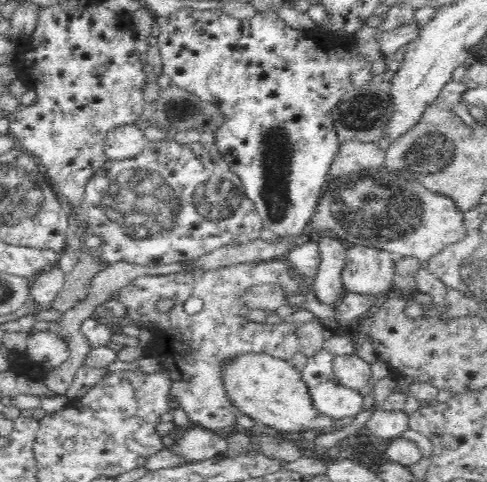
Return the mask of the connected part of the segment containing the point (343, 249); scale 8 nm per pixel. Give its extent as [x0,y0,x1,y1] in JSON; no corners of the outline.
[313,236,349,305]

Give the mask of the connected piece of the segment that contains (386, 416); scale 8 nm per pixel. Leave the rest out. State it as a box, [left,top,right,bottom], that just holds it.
[362,409,409,440]

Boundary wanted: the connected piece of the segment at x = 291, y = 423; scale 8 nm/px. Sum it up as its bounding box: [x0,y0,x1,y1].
[219,352,336,433]

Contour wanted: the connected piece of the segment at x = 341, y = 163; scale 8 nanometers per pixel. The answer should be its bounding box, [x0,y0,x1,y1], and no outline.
[327,140,384,180]

